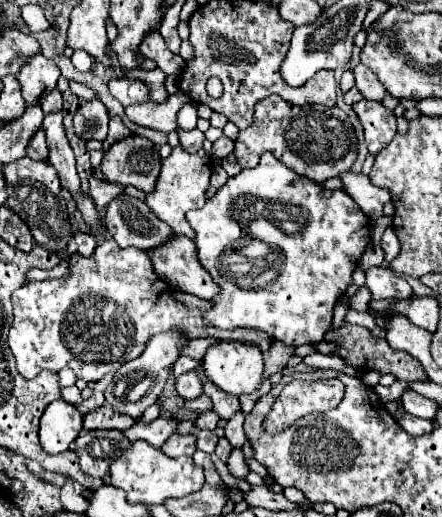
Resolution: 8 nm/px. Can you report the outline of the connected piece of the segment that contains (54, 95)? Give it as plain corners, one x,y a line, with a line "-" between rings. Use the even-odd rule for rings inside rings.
54,88
42,102
42,110
44,112
52,112
52,110
60,110
62,108
62,94
58,88

